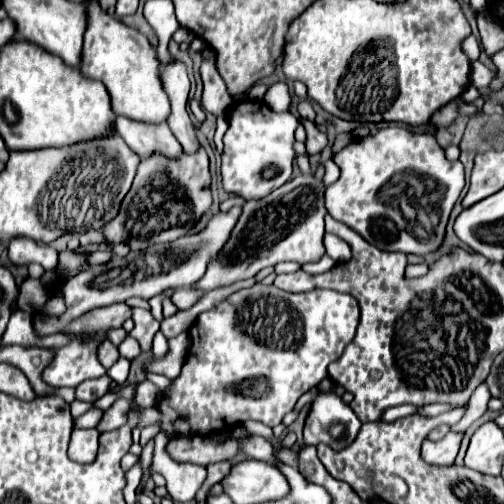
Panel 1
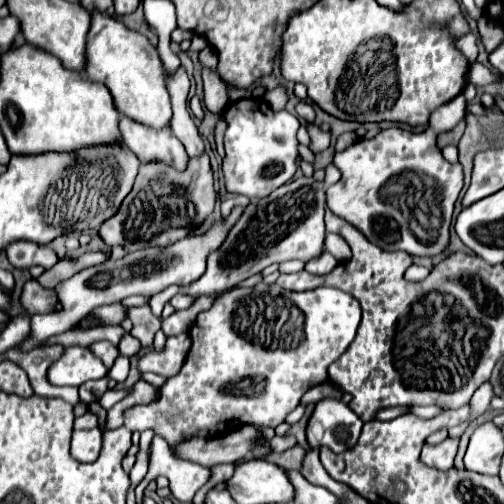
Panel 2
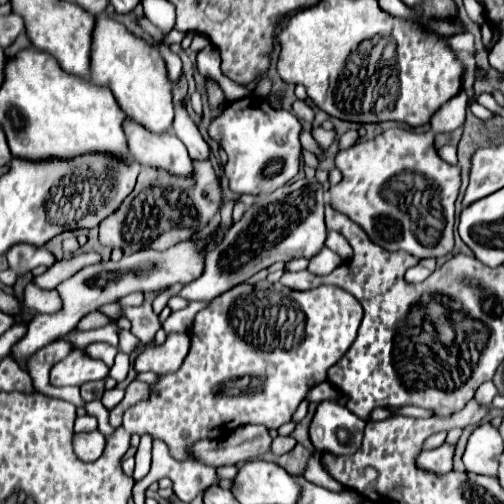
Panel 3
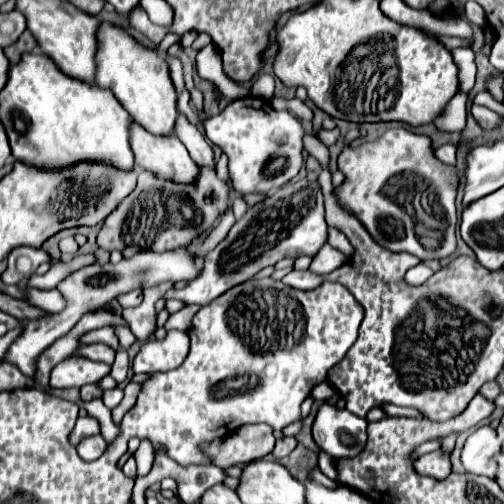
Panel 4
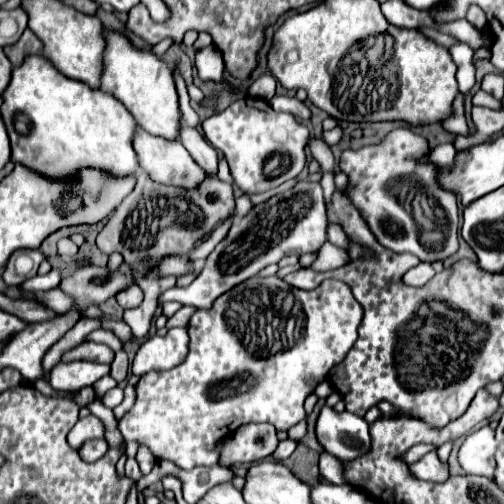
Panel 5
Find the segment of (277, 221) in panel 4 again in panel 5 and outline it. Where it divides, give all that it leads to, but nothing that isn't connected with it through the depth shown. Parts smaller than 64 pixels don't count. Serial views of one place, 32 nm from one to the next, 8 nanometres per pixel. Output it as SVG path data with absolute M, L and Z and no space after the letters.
M310 180L298 182L294 188L276 194L264 204L256 204L244 218L230 226L228 236L212 250L204 270L190 286L174 286L160 294L158 302L180 302L198 310L212 308L214 300L236 284L256 276L262 268L278 264L286 254L316 252L326 242L326 204L322 186Z

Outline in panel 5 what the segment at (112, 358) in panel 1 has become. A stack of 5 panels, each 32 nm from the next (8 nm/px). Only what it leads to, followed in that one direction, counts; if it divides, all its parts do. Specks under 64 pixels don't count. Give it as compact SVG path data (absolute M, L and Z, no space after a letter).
M82 342L80 346L74 346L70 350L66 350L60 358L60 362L72 362L72 360L92 360L92 362L106 362L110 364L114 358L114 352L104 346L104 344L96 344L96 342Z

